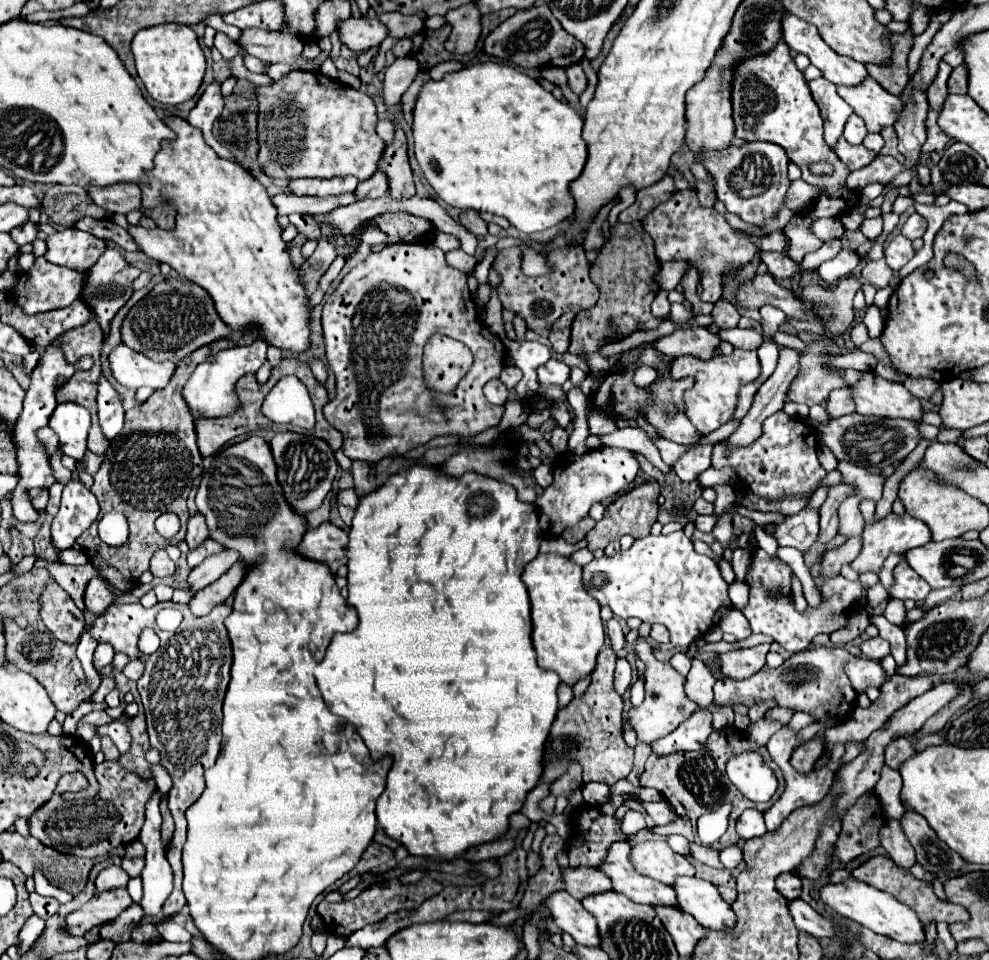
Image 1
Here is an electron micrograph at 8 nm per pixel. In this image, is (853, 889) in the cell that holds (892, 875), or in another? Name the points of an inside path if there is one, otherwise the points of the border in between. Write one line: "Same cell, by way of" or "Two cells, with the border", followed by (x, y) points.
Two cells, with the border (850, 875), (862, 879), (863, 882), (875, 888), (887, 890), (889, 894), (895, 895), (895, 898), (898, 898), (903, 904), (913, 909)

